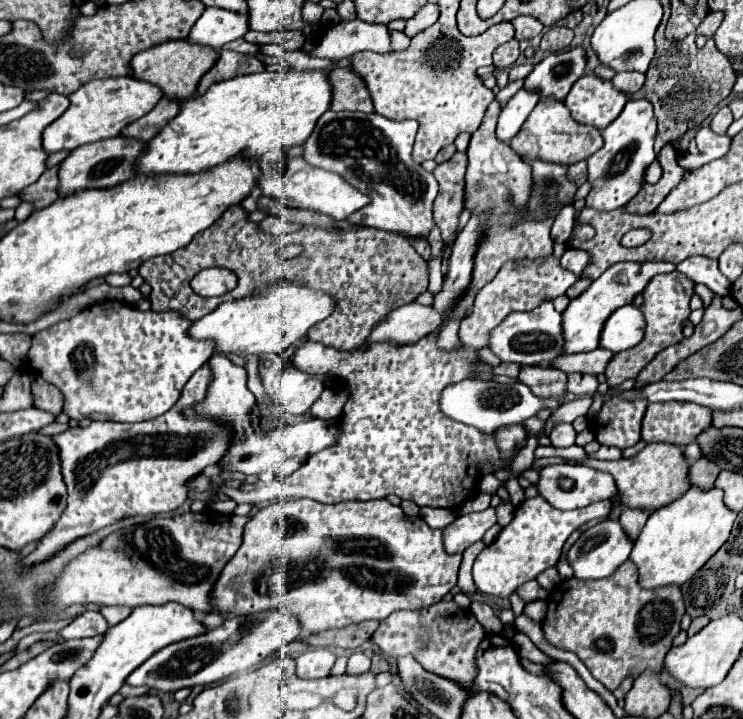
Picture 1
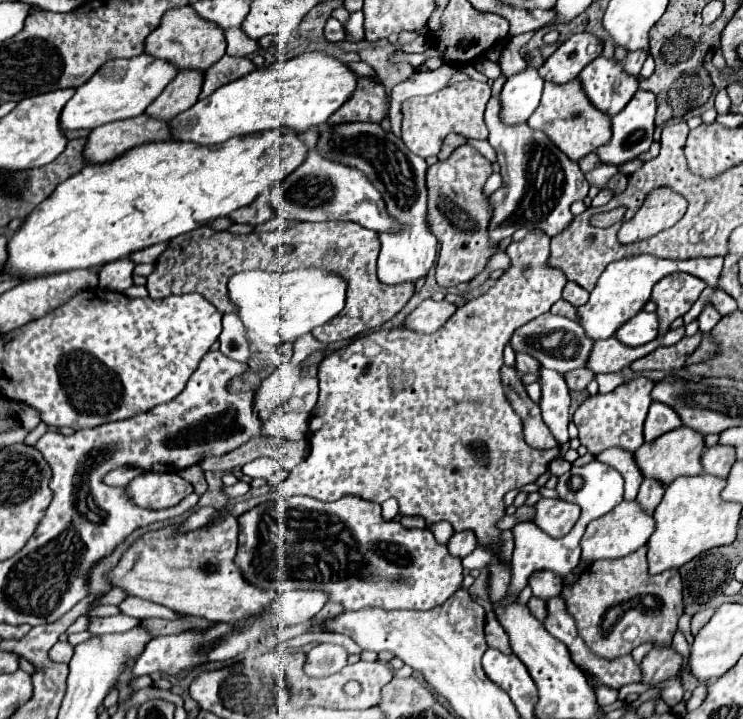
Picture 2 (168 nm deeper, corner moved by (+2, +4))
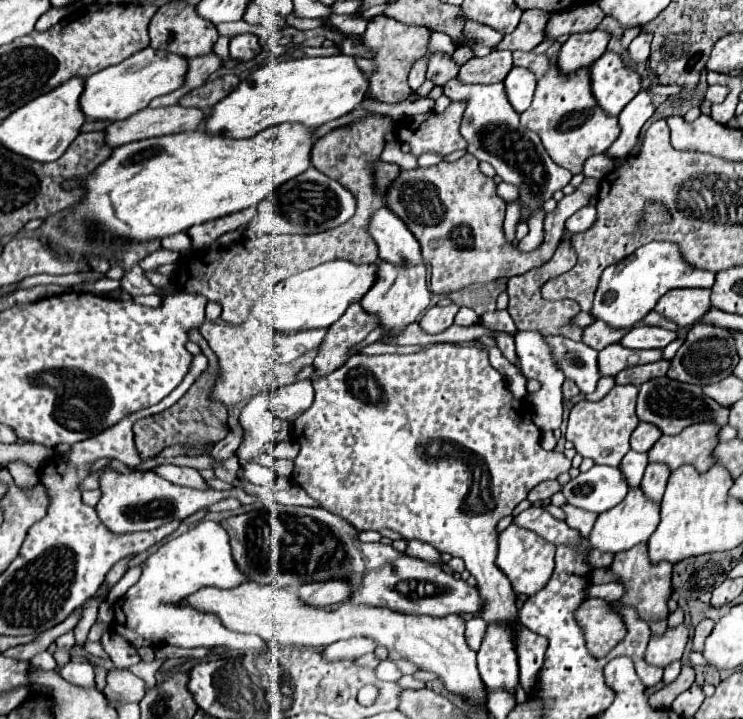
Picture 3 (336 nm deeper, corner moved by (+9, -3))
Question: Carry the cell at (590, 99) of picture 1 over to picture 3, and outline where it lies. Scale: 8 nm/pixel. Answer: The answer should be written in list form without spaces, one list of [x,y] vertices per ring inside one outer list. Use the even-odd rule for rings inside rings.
[[[614,52],[602,54],[600,60],[590,66],[590,84],[592,84],[592,94],[594,94],[596,102],[598,102],[598,106],[600,106],[606,114],[610,114],[610,116],[618,116],[618,114],[622,112],[622,108],[624,108],[624,106],[640,92],[640,88],[642,88],[642,86],[640,86],[640,76],[638,76],[636,72],[628,70],[628,68],[622,64],[620,56],[614,54]]]

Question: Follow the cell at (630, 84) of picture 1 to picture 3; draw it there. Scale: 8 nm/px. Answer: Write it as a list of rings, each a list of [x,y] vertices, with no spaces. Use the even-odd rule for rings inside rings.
[[[638,34],[638,36],[632,40],[632,44],[630,44],[630,48],[628,48],[628,54],[630,54],[630,58],[632,58],[634,62],[646,64],[646,60],[648,60],[648,56],[650,56],[650,40],[652,40],[650,34]]]

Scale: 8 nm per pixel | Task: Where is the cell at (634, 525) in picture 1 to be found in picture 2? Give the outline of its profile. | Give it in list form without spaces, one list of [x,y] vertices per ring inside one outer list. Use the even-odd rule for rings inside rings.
[[[643,479],[641,489],[639,489],[639,495],[637,495],[637,501],[641,501],[641,505],[645,505],[643,509],[645,509],[647,513],[653,513],[655,507],[661,503],[663,493],[665,493],[665,487],[663,487],[659,481]]]

